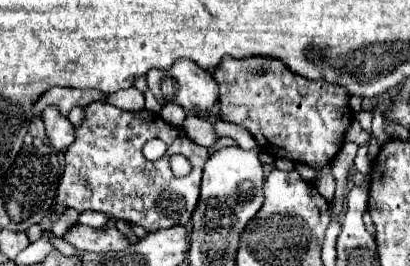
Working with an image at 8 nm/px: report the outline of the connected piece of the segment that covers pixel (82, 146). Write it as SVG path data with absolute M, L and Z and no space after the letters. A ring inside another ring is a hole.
M90 103L86 107L86 119L82 125L76 127L76 141L66 149L64 153L66 165L64 165L64 173L58 185L58 203L64 207L72 207L76 211L86 211L86 209L94 209L94 211L104 211L108 217L112 219L126 219L132 225L142 225L148 231L158 231L158 229L166 229L172 225L184 225L190 221L190 215L196 207L198 195L200 195L200 179L202 179L202 167L204 161L208 159L208 149L196 145L194 141L190 141L184 133L184 129L176 129L168 123L162 121L162 117L158 113L152 111L122 111L114 105L108 103ZM148 139L162 139L168 145L168 151L156 159L156 161L148 161L142 155L142 147ZM170 151L172 153L180 153L184 157L190 159L192 163L192 173L178 179L172 175L168 159L170 159Z

